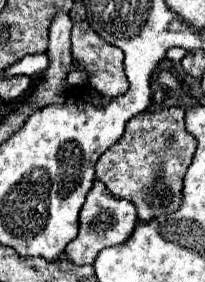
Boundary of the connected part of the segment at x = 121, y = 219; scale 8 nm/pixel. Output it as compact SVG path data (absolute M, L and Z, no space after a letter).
M96 180L92 190L86 196L82 210L80 210L80 232L78 232L76 240L72 240L66 246L66 254L70 256L70 260L74 264L94 264L100 250L126 242L132 236L136 224L138 224L138 216L136 216L134 204L112 196L106 190L106 186Z

